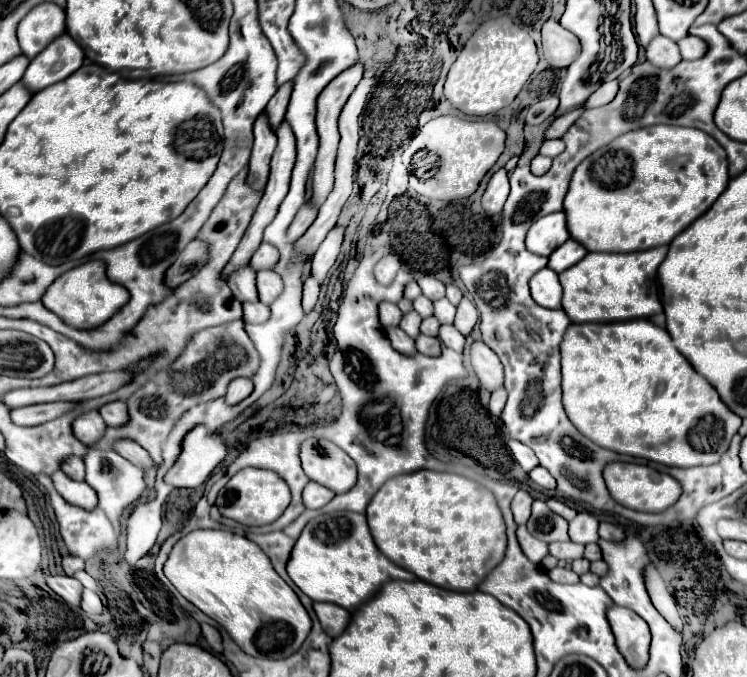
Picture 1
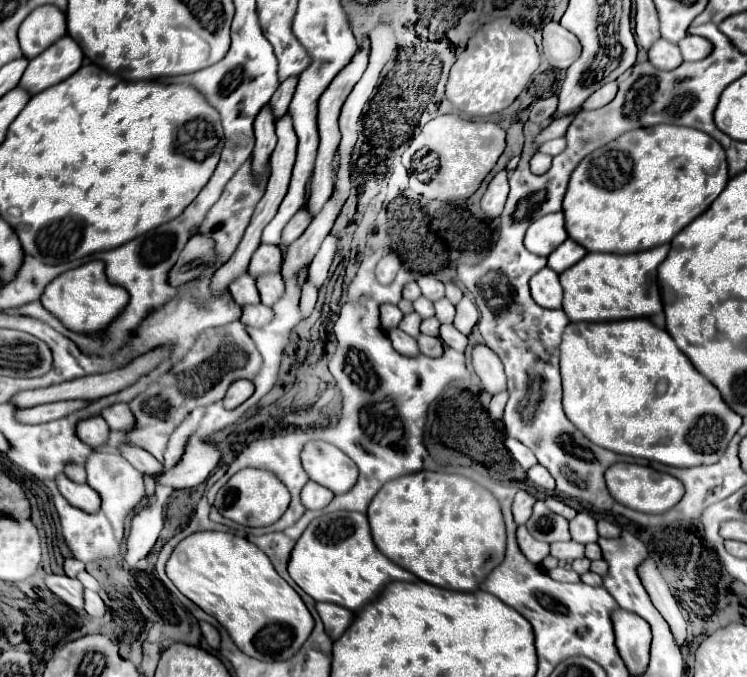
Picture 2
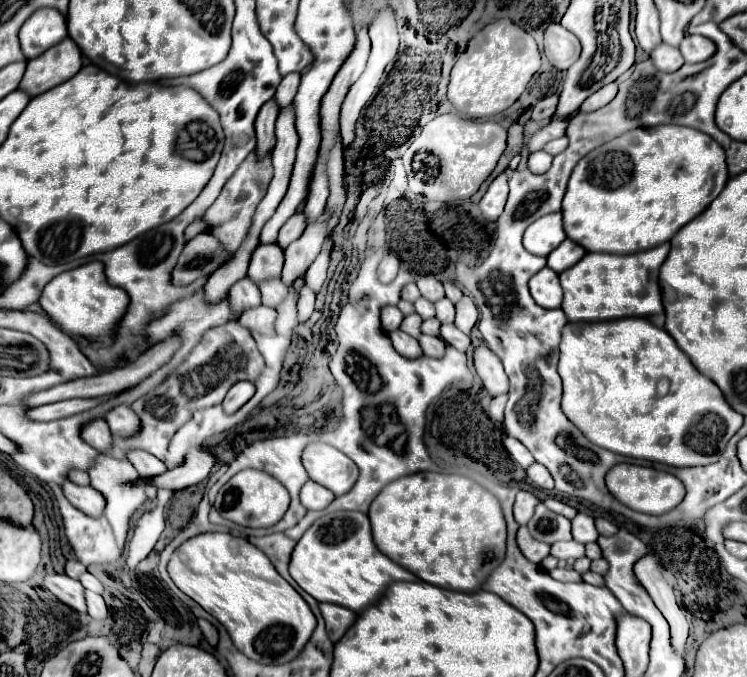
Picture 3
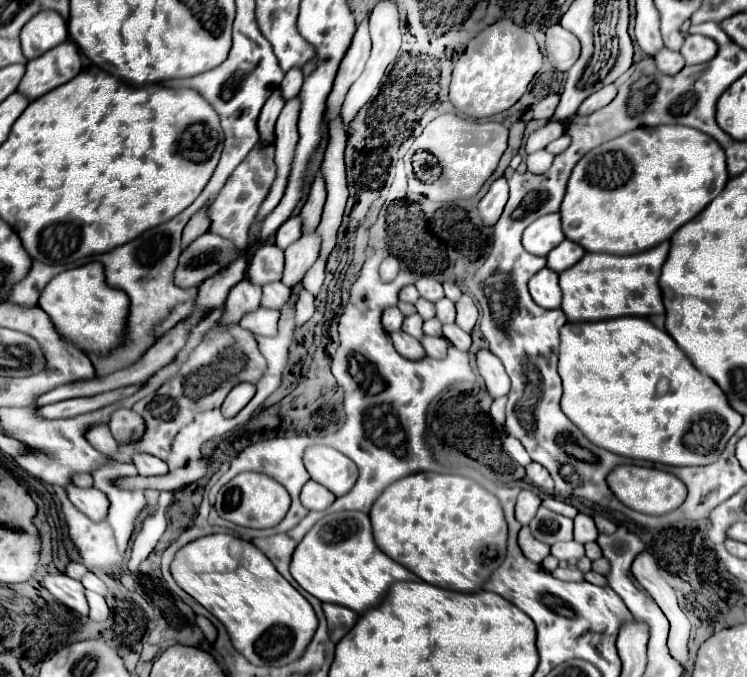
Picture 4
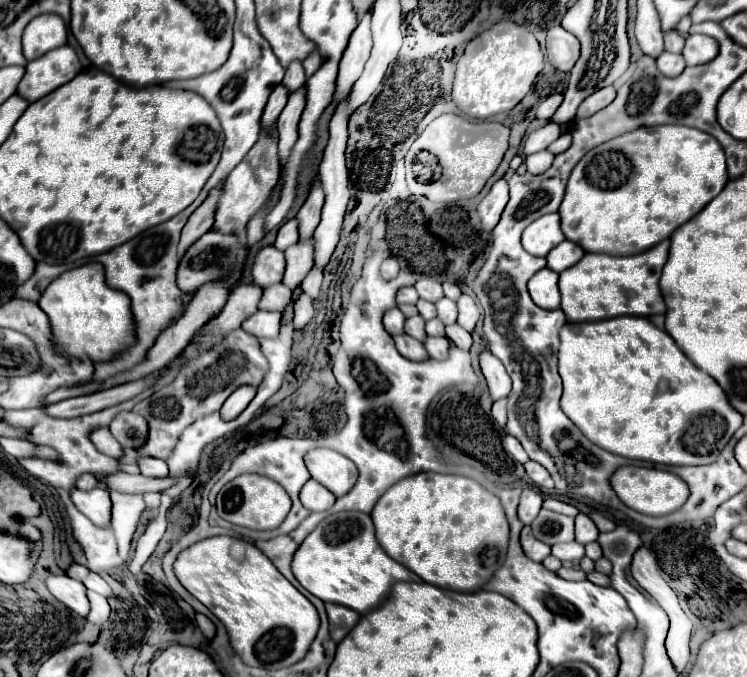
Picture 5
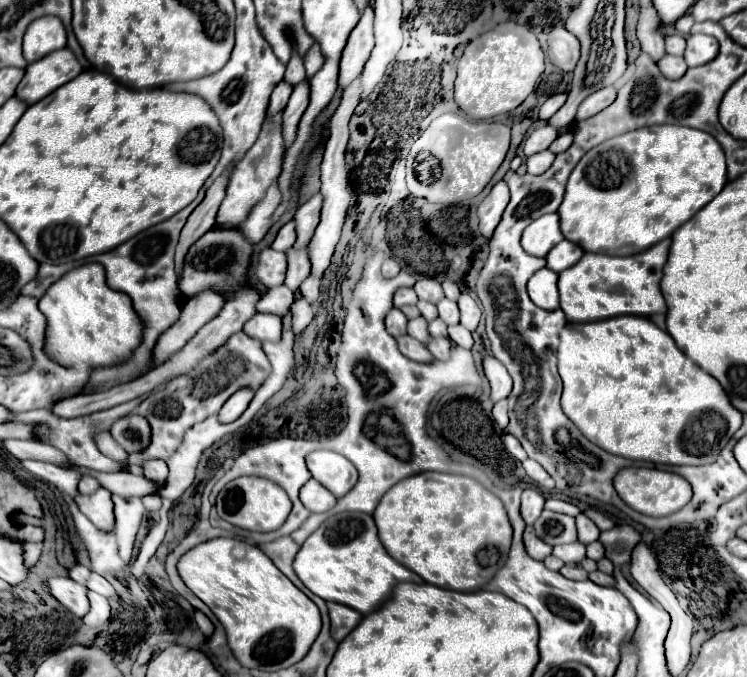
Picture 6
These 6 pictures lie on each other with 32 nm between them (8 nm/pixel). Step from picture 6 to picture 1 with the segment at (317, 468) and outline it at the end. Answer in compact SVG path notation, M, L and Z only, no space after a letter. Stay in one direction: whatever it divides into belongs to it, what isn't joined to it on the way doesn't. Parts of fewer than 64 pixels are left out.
M306 440L300 450L300 460L306 476L330 488L334 494L348 492L356 484L358 470L354 460L328 440Z

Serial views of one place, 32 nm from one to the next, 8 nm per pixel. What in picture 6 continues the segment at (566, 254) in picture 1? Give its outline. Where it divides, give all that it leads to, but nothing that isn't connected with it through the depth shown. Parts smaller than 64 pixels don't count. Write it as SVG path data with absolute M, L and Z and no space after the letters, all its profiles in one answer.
M562 240L546 254L546 262L548 262L546 266L554 272L562 272L562 270L574 266L582 258L582 254L584 254L584 250L580 250L576 244Z

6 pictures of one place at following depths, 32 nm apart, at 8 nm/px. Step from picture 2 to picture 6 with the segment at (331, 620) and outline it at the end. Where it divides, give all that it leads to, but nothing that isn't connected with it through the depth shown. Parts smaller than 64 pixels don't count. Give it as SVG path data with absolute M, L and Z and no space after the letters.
M328 602L328 610L330 610L330 620L332 620L332 638L336 642L348 636L362 620L362 614L358 610L338 604L338 602Z

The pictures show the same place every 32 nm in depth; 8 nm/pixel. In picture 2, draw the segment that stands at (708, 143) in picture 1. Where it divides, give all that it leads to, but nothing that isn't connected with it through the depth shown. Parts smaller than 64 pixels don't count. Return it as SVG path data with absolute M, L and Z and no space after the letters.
M660 124L630 130L588 154L572 172L564 196L566 232L588 252L628 254L670 242L686 224L700 216L728 182L726 152L712 136L686 126Z

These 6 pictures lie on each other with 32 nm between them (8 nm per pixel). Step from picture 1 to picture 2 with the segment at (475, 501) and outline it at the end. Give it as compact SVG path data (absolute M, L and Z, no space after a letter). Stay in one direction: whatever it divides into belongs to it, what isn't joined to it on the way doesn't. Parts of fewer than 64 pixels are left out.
M416 472L384 484L368 508L374 544L420 580L460 592L474 592L504 560L506 526L498 500L460 474Z

